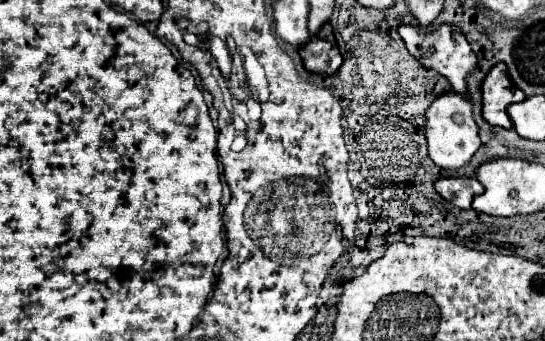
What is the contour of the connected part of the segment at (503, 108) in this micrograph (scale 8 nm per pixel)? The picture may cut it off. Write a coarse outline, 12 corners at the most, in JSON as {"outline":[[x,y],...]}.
{"outline":[[495,64],[481,82],[483,118],[511,128],[507,106],[525,100],[509,80]]}

